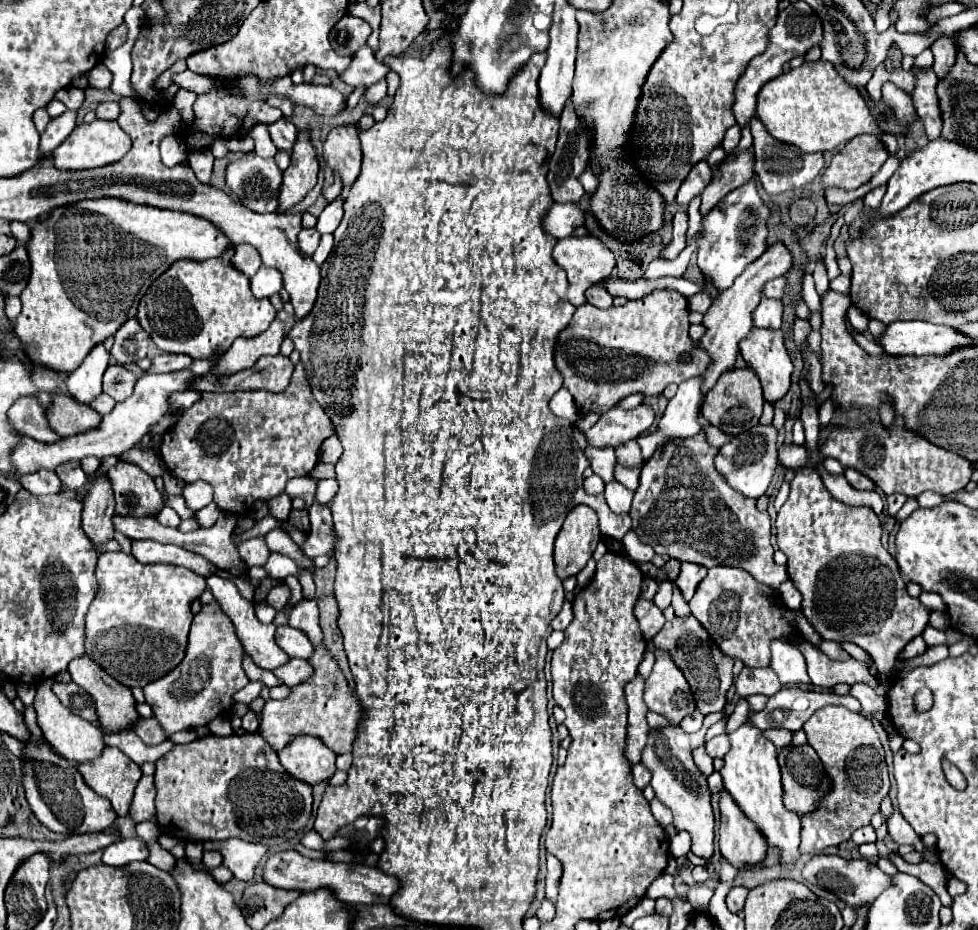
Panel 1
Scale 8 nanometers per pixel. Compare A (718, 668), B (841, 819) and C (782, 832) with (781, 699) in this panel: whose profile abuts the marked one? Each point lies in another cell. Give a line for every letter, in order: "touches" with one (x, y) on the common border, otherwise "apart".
A: apart
B: touches (828, 705)
C: touches (754, 725)

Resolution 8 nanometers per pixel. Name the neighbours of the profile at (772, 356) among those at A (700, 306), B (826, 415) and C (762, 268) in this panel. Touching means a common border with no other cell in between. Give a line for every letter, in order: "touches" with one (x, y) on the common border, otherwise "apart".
A: apart
B: apart
C: touches (742, 339)

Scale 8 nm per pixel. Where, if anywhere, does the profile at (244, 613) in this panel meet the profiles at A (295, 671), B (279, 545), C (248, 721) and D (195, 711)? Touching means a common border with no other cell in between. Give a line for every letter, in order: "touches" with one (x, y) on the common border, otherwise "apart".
A: touches (280, 665)
B: apart
C: apart
D: touches (231, 623)

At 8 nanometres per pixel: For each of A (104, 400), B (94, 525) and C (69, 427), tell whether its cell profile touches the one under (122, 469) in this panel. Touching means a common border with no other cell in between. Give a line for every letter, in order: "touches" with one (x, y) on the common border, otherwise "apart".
A: apart
B: touches (112, 494)
C: apart

